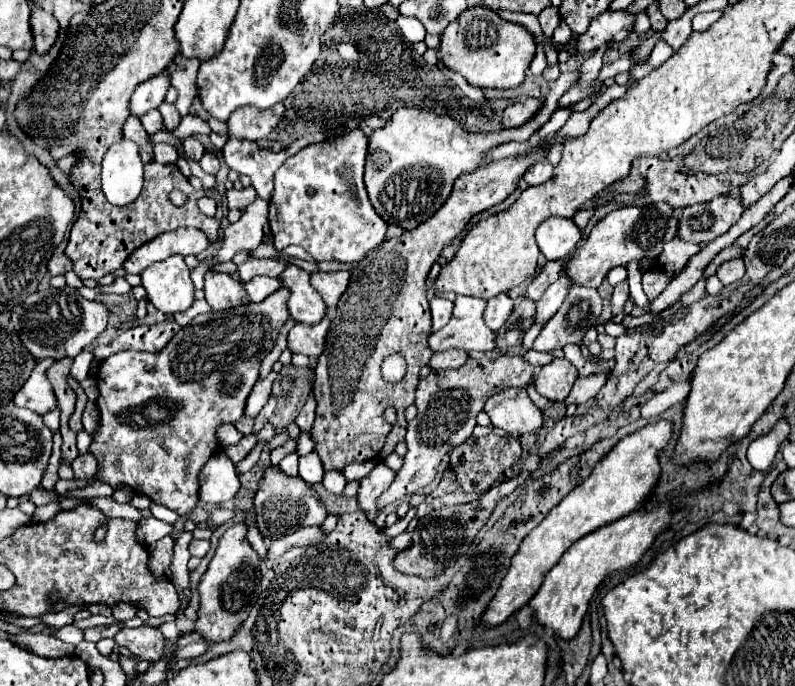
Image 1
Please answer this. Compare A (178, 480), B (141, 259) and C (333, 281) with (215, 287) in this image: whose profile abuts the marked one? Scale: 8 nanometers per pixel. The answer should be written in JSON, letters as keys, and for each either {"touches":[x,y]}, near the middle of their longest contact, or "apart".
{"A":{"touches":[231,307]},"B":"apart","C":"apart"}

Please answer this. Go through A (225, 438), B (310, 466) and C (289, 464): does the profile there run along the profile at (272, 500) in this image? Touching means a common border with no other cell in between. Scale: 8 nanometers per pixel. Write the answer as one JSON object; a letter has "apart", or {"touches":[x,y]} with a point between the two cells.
{"A":"apart","B":{"touches":[304,482]},"C":{"touches":[285,473]}}

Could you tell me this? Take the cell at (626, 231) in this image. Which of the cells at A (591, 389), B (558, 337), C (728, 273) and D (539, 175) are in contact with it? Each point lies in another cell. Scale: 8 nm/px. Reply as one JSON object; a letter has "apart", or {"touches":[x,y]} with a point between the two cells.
{"A":"apart","B":{"touches":[585,286]},"C":"apart","D":"apart"}

